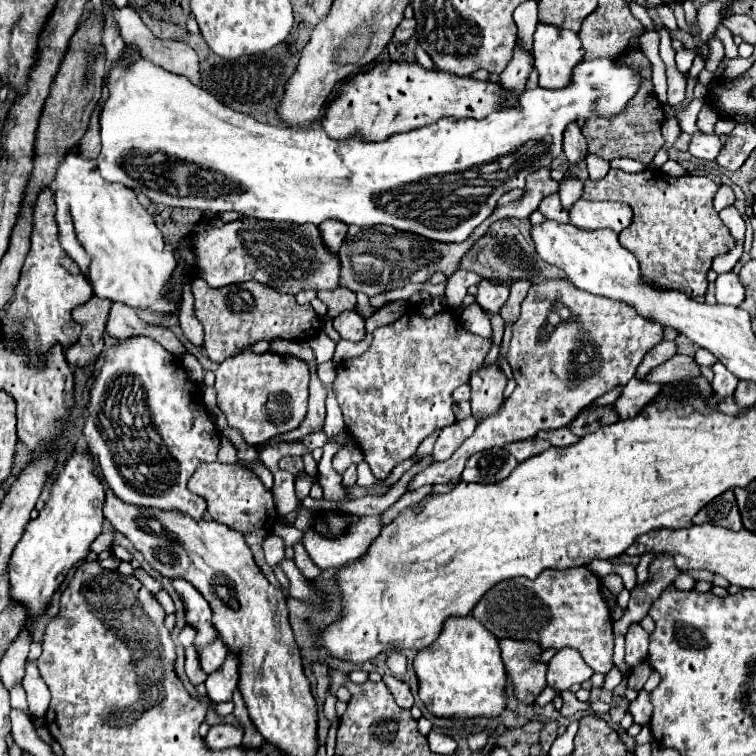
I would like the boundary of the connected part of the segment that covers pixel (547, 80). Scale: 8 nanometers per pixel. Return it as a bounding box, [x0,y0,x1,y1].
[533,24,583,88]

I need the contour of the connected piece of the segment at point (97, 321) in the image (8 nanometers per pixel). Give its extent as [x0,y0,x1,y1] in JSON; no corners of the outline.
[65,296,111,366]

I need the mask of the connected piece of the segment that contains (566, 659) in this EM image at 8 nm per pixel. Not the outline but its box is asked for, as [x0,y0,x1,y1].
[547,648,593,692]

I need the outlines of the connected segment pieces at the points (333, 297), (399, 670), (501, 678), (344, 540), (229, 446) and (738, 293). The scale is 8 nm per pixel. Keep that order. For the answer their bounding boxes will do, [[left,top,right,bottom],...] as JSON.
[[317,288,357,318],[387,654,405,676],[413,614,505,716],[303,514,383,570],[219,432,237,464],[715,272,745,306]]

